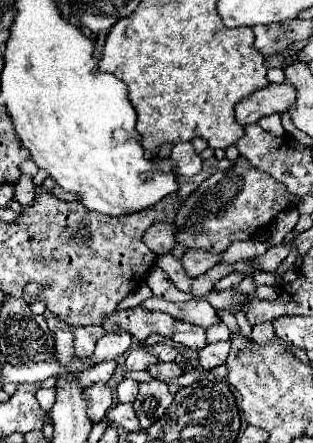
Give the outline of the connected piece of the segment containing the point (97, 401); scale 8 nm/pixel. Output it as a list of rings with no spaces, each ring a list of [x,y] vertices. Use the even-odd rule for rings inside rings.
[[[97,382],[85,390],[85,396],[87,396],[87,402],[91,404],[89,406],[89,418],[93,422],[101,422],[105,418],[105,412],[113,404],[113,392],[111,392],[109,384]]]

